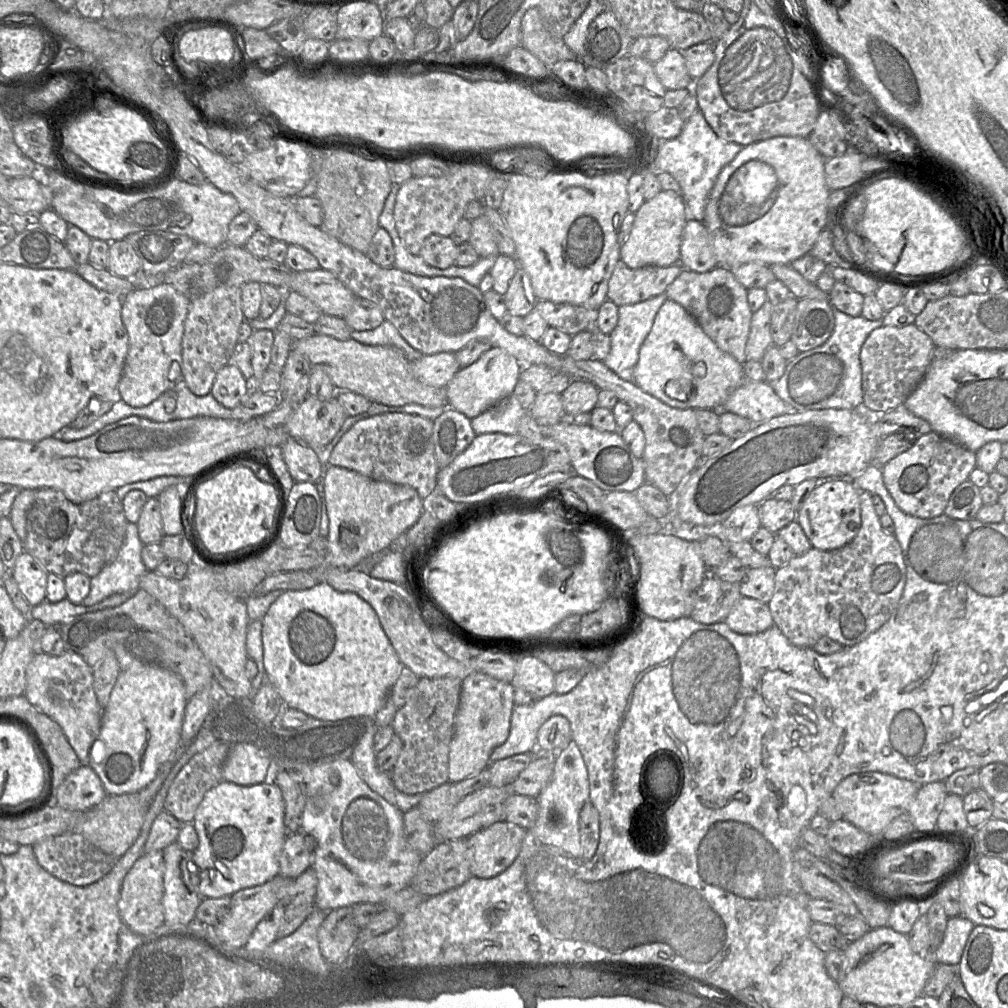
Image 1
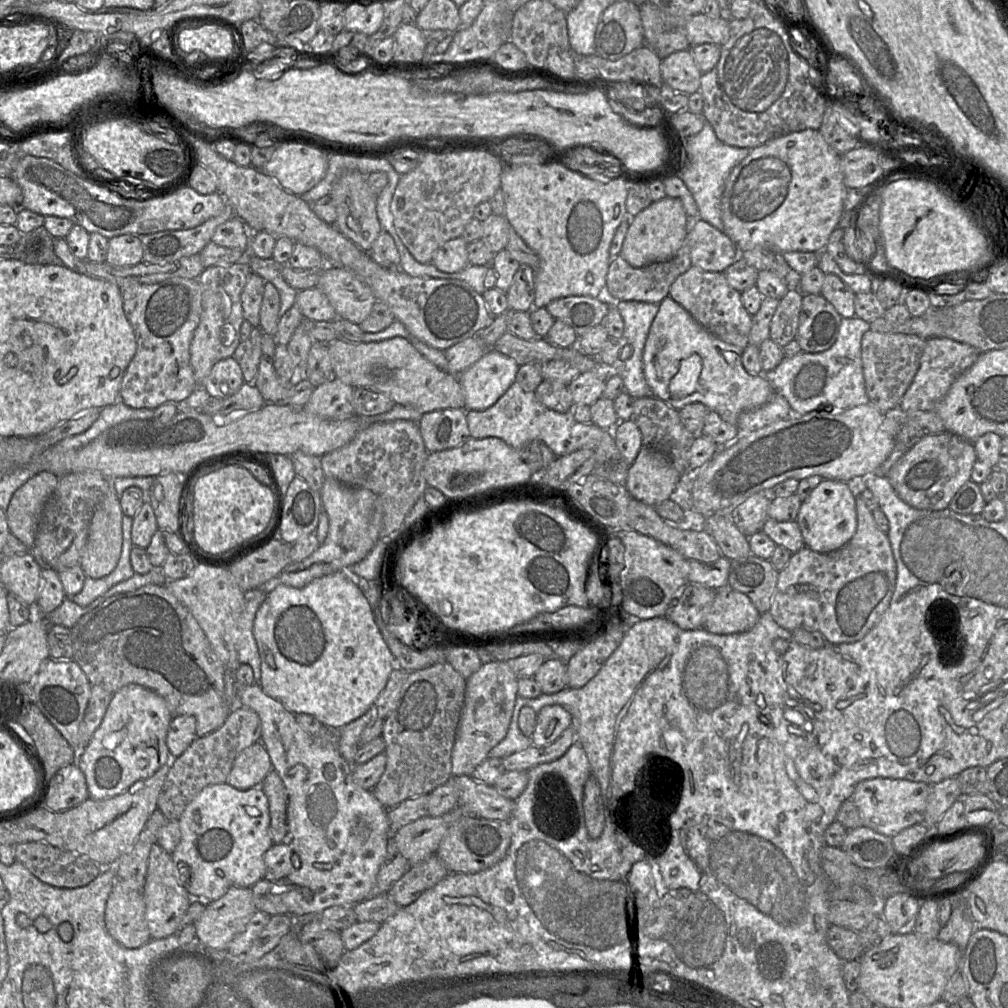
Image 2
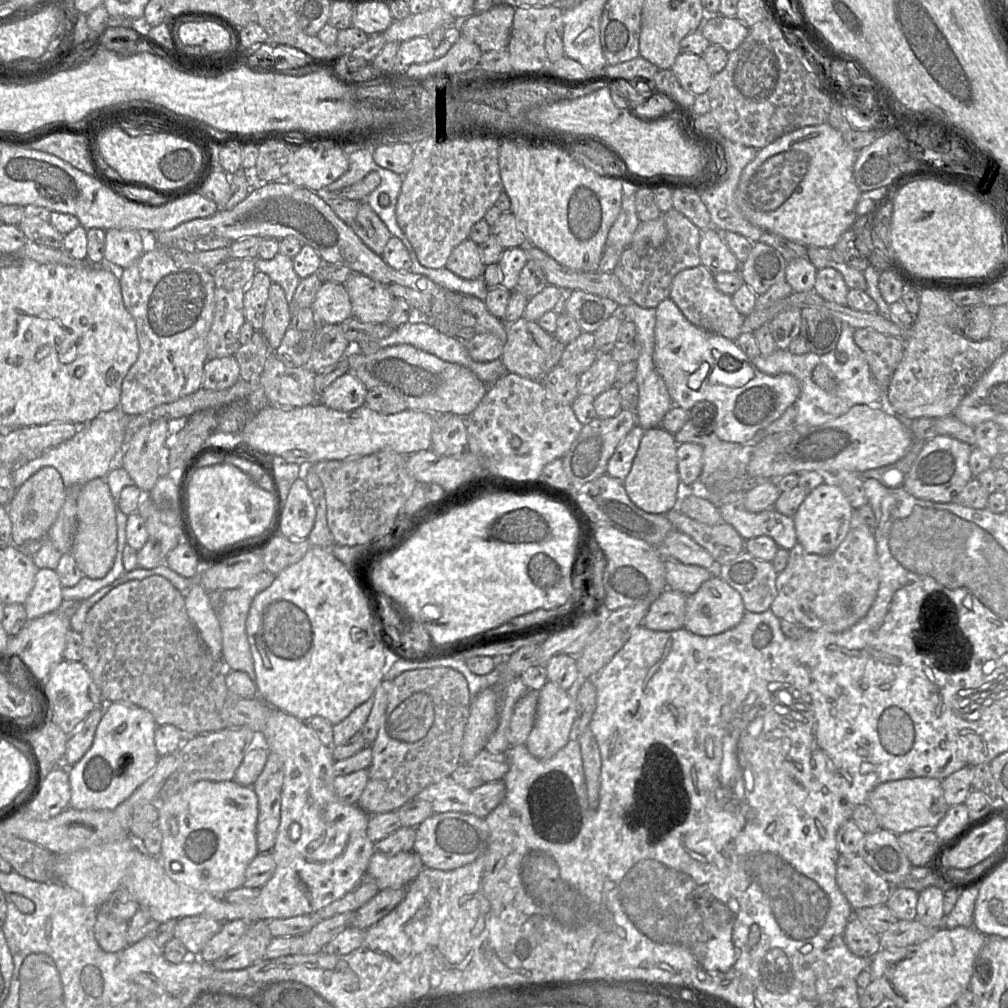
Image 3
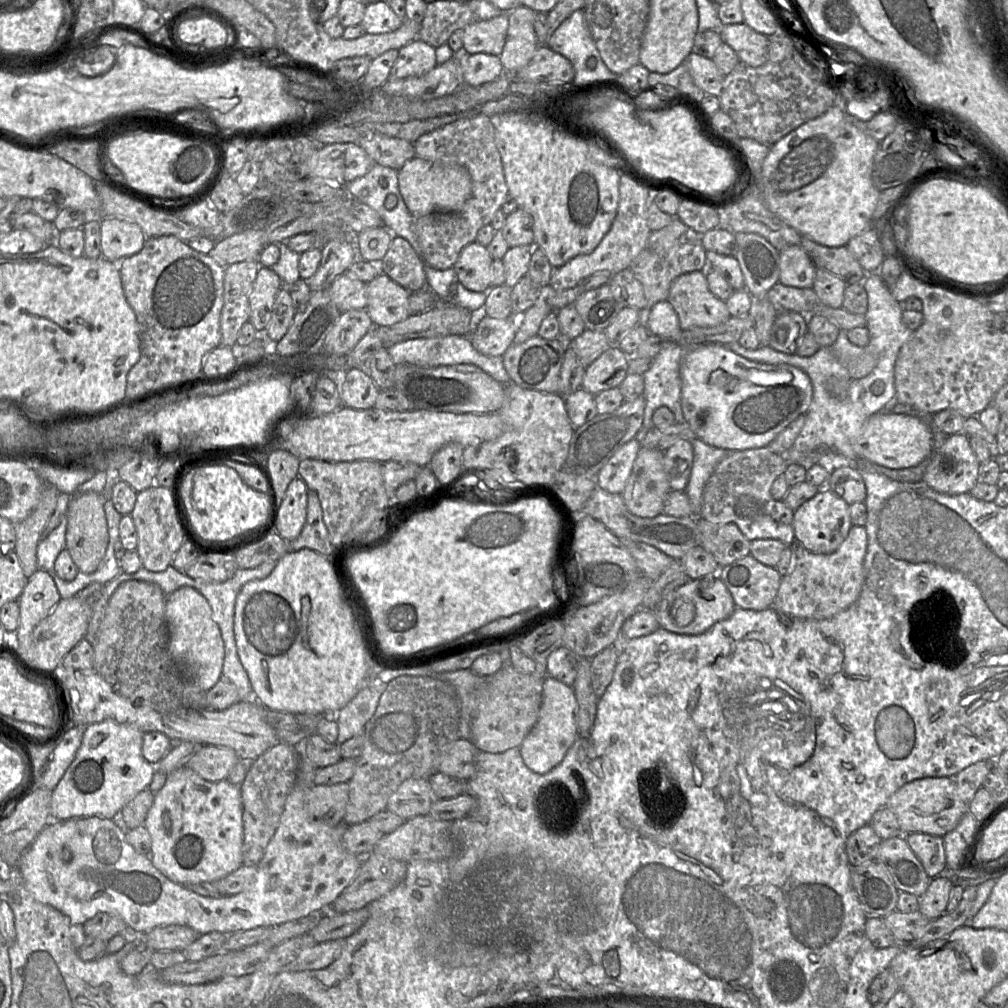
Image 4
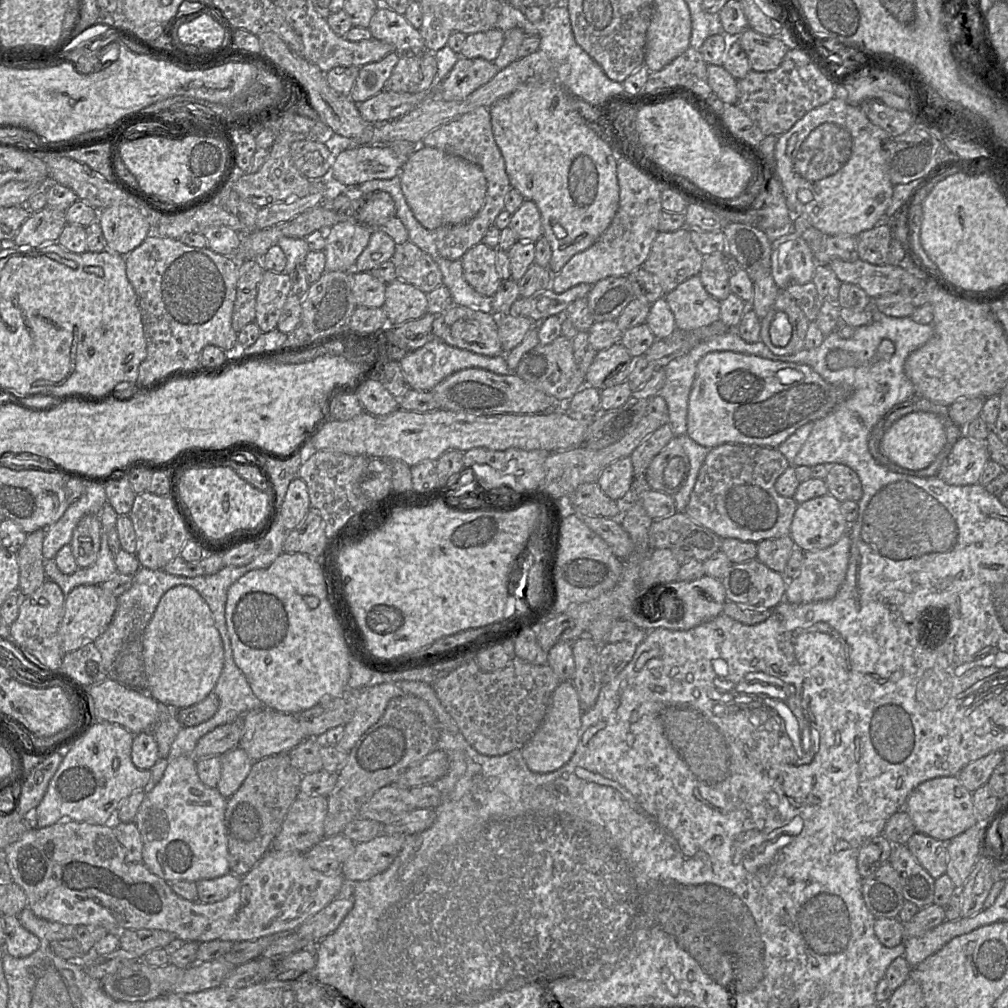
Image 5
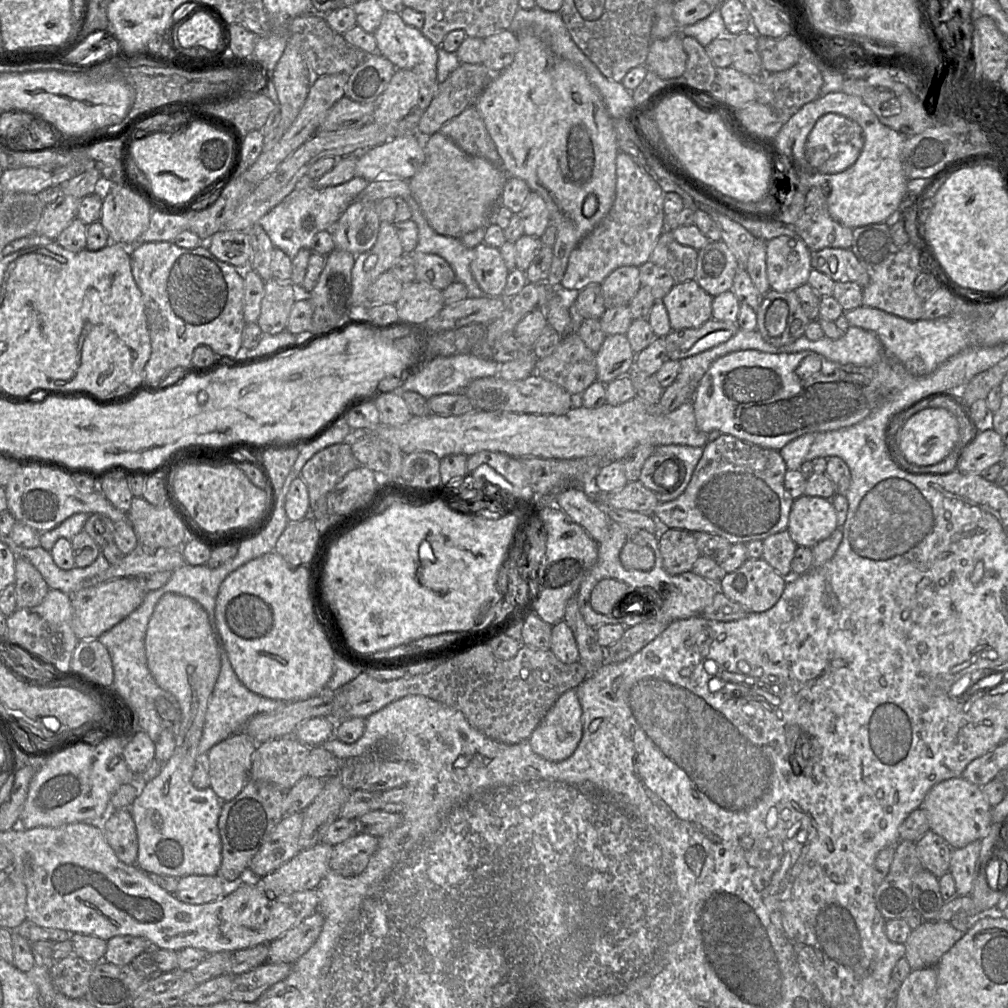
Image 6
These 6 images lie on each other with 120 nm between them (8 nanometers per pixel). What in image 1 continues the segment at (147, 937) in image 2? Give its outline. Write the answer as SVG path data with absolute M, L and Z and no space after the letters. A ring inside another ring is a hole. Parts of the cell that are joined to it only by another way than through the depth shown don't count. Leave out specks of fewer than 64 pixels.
M163 851L145 853L136 860L125 875L120 890L118 909L122 920L135 933L149 935L164 924L163 876L165 863Z

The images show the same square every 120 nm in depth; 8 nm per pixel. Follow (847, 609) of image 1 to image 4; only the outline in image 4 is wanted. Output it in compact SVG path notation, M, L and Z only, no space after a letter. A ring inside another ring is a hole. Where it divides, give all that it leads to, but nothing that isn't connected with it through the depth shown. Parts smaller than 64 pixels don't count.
M852 525L848 536L831 554L816 554L808 551L800 542L791 545L793 566L791 571L782 577L773 607L794 619L824 620L846 610L858 600L865 582L864 559L867 551L868 537L864 526Z

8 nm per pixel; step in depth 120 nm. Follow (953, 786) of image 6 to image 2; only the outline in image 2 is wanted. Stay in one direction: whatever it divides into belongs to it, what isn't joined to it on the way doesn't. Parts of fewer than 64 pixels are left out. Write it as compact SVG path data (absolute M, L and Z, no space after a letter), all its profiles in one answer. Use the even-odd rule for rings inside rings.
M875 777L857 783L850 798L859 810L862 826L892 838L903 829L923 822L931 786L920 781Z

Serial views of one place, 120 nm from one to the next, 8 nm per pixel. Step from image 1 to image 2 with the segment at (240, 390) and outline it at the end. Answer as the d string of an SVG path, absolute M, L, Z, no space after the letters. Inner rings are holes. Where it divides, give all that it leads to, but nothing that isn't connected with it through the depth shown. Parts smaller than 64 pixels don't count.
M231 356L218 361L201 385L213 398L227 398L244 384L239 363Z

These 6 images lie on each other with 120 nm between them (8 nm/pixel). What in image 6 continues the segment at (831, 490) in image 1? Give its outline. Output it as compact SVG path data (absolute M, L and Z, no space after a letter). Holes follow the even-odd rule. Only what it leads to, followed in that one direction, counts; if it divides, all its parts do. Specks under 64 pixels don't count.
M803 495L794 501L787 530L797 546L813 548L837 528L832 499Z

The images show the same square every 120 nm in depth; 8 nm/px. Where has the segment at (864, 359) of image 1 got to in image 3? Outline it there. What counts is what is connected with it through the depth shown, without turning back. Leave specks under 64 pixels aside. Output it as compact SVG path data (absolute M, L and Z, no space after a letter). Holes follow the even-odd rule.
M857 328L853 338L864 352L870 371L882 390L888 389L893 374L903 358L904 341L872 328Z

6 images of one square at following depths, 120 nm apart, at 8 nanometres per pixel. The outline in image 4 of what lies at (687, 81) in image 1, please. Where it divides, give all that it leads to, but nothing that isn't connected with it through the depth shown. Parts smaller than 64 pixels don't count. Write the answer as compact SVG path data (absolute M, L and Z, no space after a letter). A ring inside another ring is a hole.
M690 53L686 58L694 83L708 95L719 97L724 75L711 58Z

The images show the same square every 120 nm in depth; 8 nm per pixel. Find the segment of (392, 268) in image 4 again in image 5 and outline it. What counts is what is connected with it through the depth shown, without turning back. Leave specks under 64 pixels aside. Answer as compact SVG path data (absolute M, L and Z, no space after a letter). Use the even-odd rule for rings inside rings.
M412 242L396 244L390 261L394 264L397 279L429 293L443 284L437 262Z

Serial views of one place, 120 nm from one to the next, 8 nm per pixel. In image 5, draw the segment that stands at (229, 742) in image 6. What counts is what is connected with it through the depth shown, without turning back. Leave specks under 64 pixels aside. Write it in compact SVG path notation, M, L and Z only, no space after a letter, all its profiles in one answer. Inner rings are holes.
M238 746L220 757L222 763L221 777L216 788L228 799L241 787L255 761L248 756L244 749Z

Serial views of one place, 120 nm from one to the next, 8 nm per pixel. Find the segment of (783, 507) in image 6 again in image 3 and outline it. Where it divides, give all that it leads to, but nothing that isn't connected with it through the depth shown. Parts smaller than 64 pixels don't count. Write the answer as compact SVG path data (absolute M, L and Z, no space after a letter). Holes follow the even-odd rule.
M744 491L733 492L721 500L718 509L724 522L732 525L744 540L768 536L777 543L779 548L790 551L798 542L794 519L777 512L774 507L758 513L748 511L744 506L745 493Z

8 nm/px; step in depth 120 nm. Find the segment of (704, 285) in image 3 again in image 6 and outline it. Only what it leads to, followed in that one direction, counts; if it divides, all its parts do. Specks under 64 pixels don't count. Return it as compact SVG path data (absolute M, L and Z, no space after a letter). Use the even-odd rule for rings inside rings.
M694 279L676 284L663 303L672 330L698 328L712 319L713 297Z

